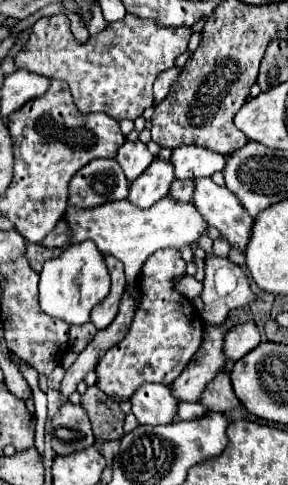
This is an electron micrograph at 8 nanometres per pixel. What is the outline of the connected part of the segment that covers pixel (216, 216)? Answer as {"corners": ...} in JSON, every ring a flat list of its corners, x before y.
{"corners":[[200,177,194,181,194,203,200,215,208,225,220,231,232,249,244,251,250,241,254,217,248,215,248,211,240,205,238,197,230,189,216,185,210,177]]}

